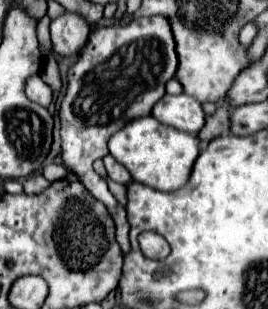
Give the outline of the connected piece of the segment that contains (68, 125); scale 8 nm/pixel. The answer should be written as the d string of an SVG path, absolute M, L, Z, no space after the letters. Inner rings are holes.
M138 18L126 26L102 26L94 30L88 42L80 48L76 62L68 68L68 90L60 106L60 146L62 162L76 172L82 184L96 196L116 222L116 240L124 254L130 250L126 208L112 196L102 176L92 168L92 162L108 154L108 138L138 116L148 116L152 106L166 94L166 82L176 76L178 56L174 50L172 30L166 18Z

